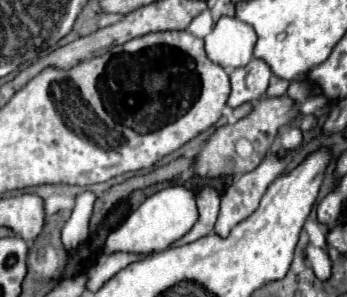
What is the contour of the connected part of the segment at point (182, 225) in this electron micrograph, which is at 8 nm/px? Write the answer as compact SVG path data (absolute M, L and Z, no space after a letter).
M168 186L150 198L146 198L136 212L128 216L128 220L114 230L106 244L104 252L134 252L134 254L152 254L152 252L162 252L166 250L172 242L182 238L184 234L190 232L192 224L198 220L198 210L196 210L196 198L194 194L184 188L184 186Z

